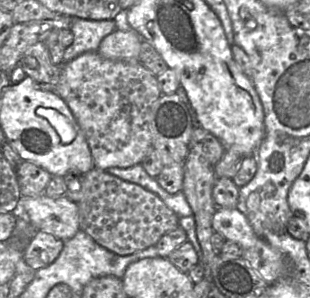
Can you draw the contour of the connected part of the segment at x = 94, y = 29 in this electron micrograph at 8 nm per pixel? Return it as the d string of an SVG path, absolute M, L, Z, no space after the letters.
M73 18L69 29L73 33L73 43L66 48L64 63L85 52L96 52L102 40L116 30L114 20L87 20Z

